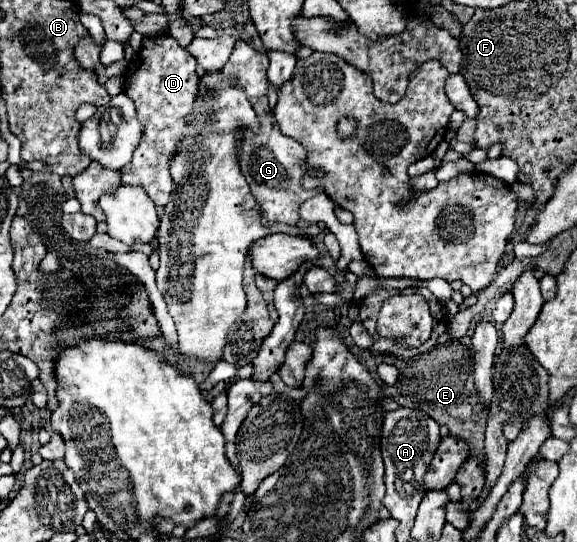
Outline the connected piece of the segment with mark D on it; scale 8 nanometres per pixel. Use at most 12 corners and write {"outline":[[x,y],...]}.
{"outline":[[144,37],[124,75],[144,133],[122,183],[170,201],[188,135],[196,59]]}

